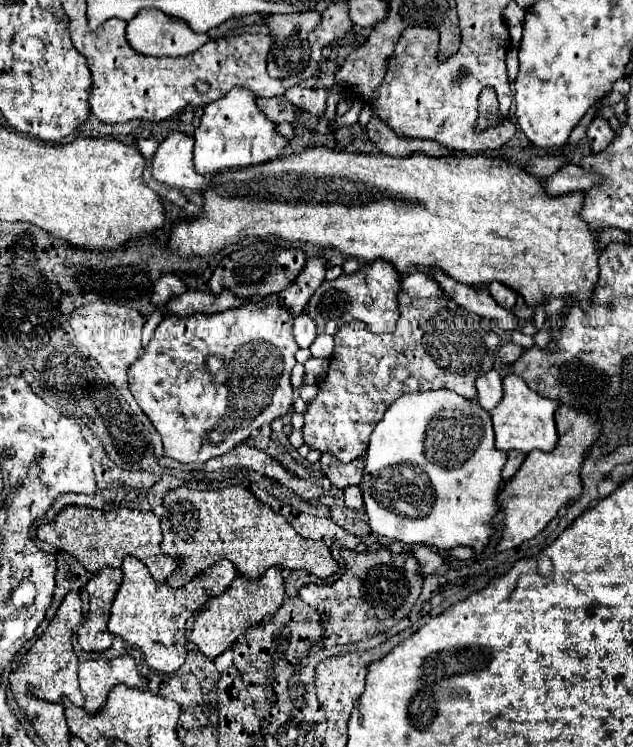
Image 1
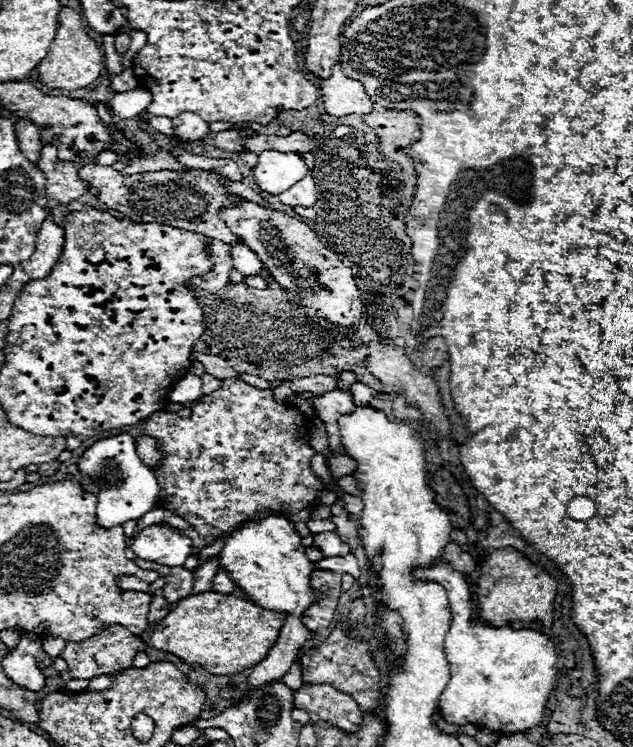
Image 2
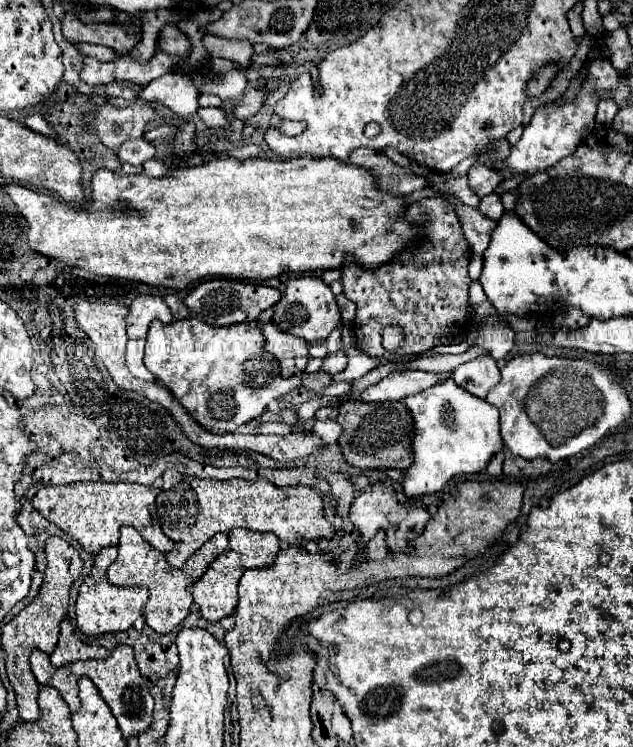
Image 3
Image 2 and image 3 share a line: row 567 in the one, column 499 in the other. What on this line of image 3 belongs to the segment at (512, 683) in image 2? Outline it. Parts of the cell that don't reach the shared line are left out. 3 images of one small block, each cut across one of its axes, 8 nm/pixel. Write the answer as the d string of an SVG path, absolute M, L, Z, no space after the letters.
M446 378L420 394L412 394L404 398L404 402L412 410L416 422L416 438L412 444L416 462L404 472L402 480L406 496L432 494L442 490L456 474L482 472L492 456L504 448L498 426L498 410L486 400L472 396L452 378Z

